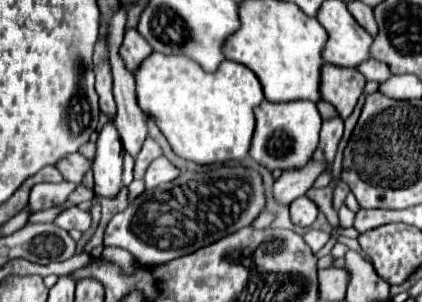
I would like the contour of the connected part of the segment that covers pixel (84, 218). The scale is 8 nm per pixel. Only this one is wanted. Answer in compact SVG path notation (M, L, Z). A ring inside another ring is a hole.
M67 208L57 220L55 220L57 226L65 228L65 230L89 230L91 228L91 214L85 212L85 210L79 210L79 208Z

